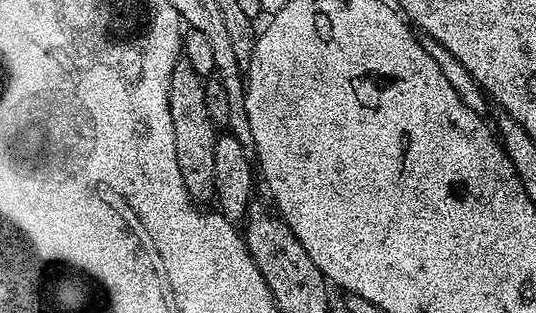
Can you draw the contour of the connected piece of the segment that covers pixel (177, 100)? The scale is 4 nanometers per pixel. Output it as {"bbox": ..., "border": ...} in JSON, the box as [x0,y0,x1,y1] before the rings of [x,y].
{"bbox":[169,59,219,202],"border":[[[184,59],[177,62],[171,71],[171,83],[169,84],[169,110],[171,111],[171,131],[175,131],[175,159],[179,163],[179,175],[183,175],[183,187],[186,194],[194,202],[212,202],[213,176],[215,175],[215,143],[219,136],[218,126],[214,125],[211,115],[207,115],[207,95],[205,94],[205,81]]]}

